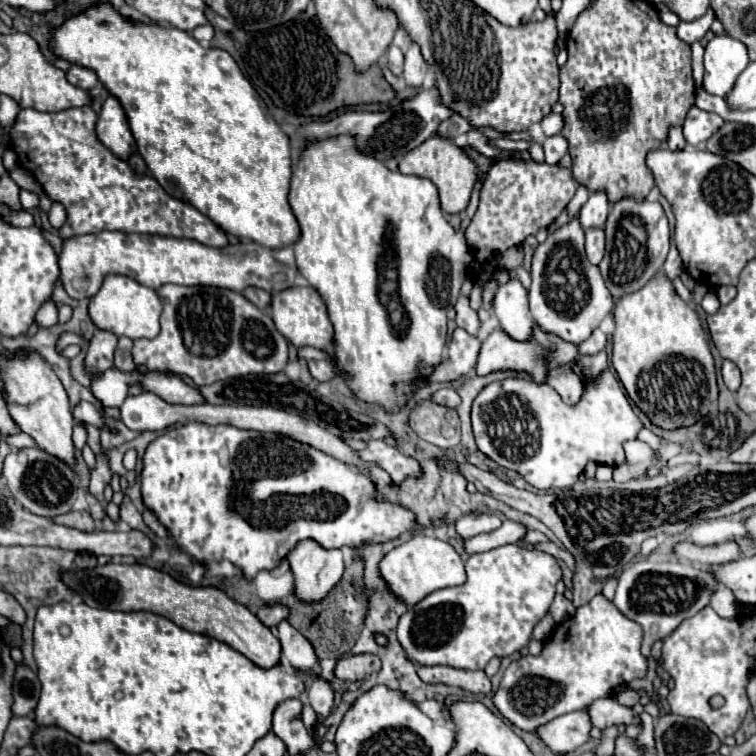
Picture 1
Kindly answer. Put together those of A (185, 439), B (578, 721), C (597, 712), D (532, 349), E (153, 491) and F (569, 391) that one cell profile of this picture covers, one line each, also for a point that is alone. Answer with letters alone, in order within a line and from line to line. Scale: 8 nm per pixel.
A E
B
C
D
F

